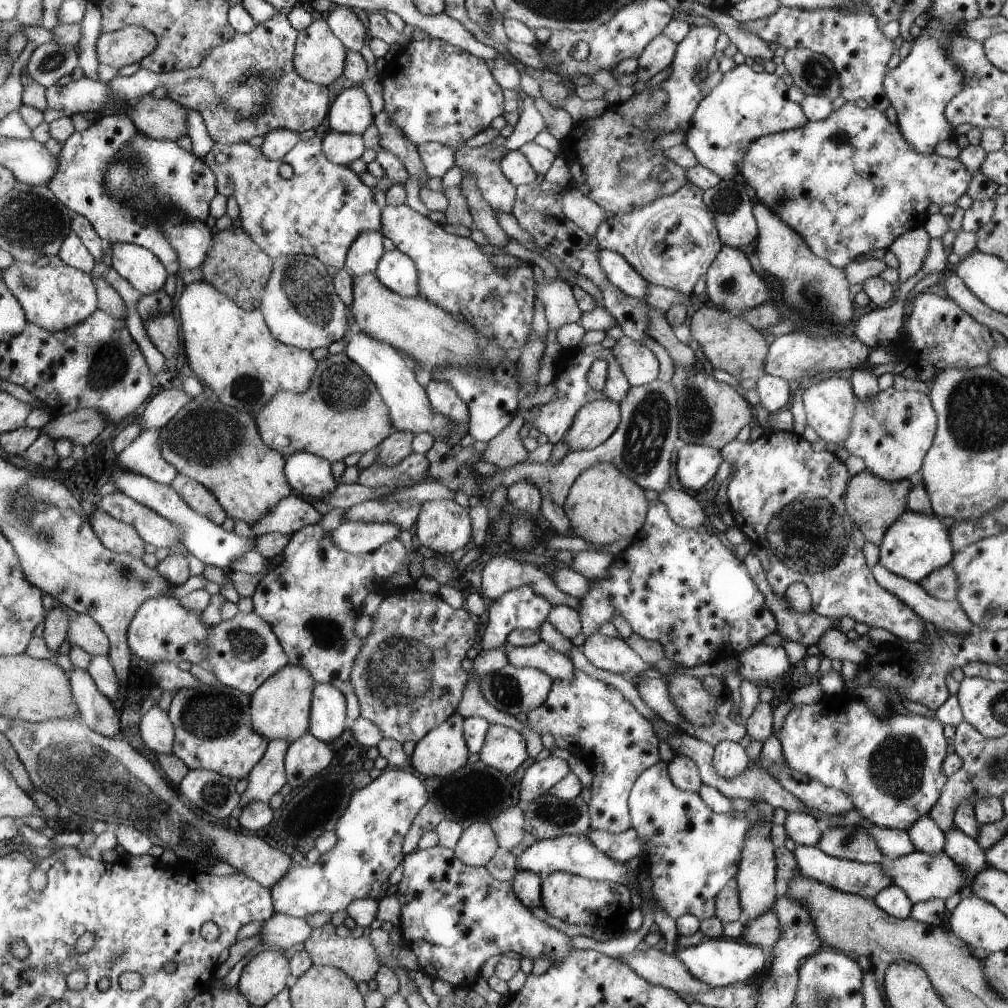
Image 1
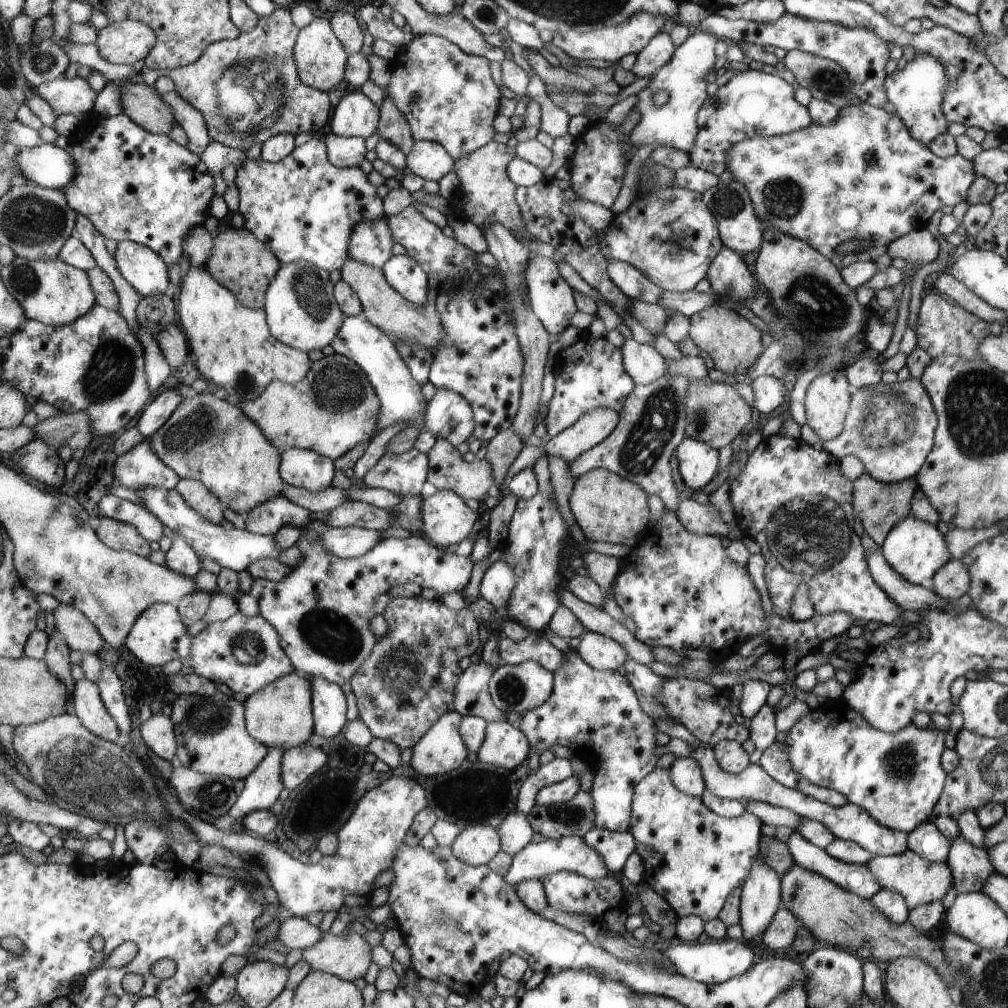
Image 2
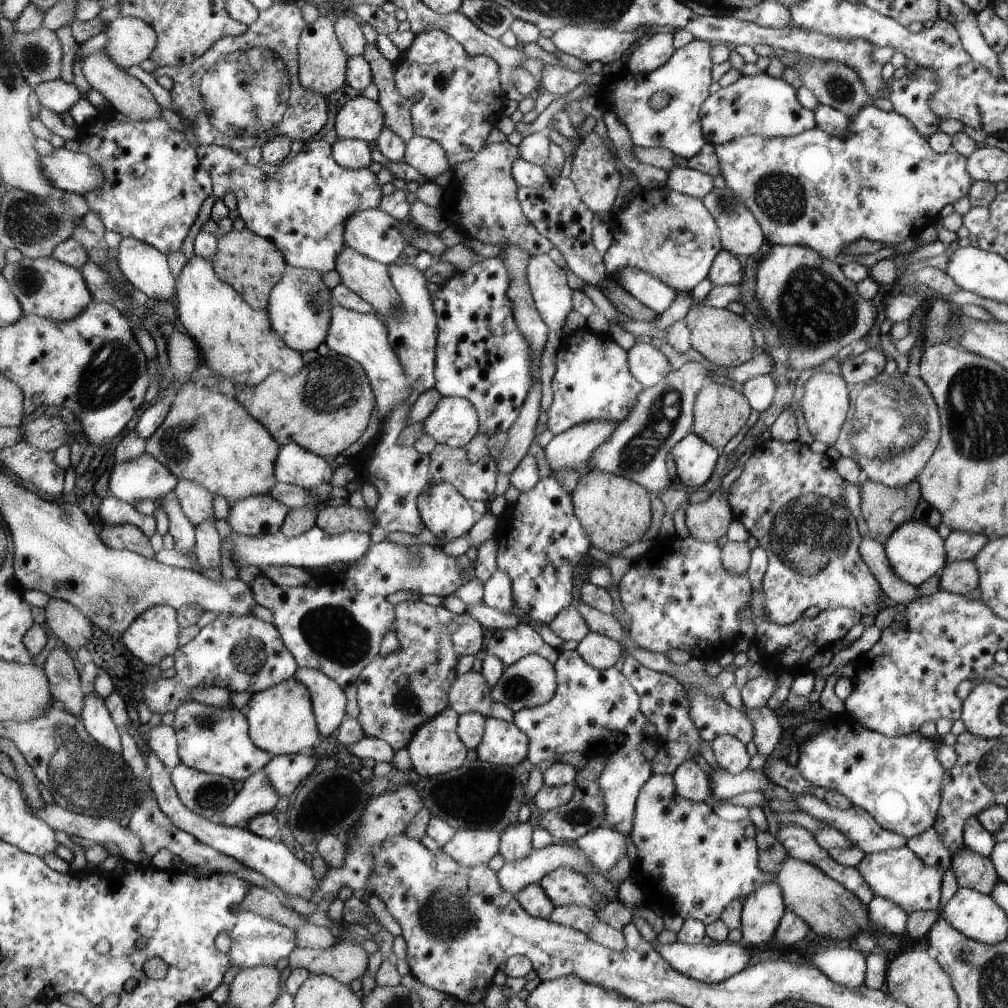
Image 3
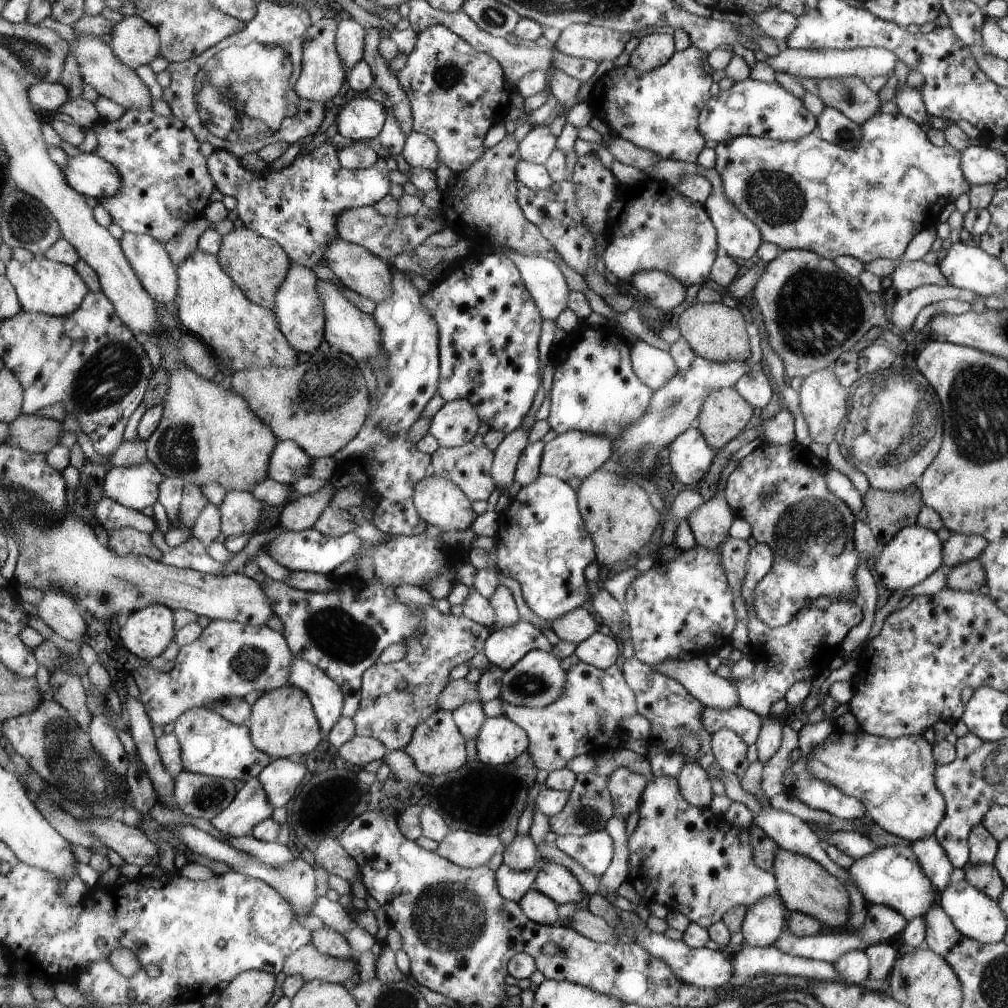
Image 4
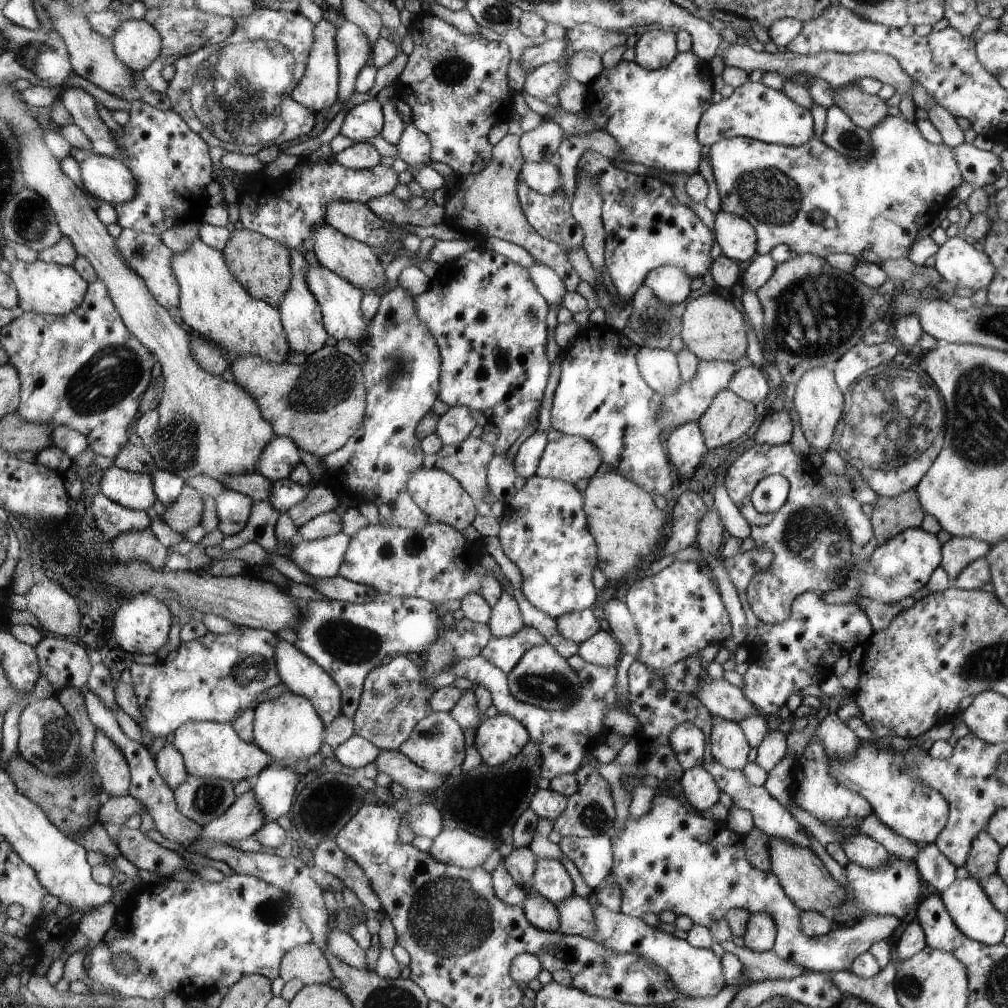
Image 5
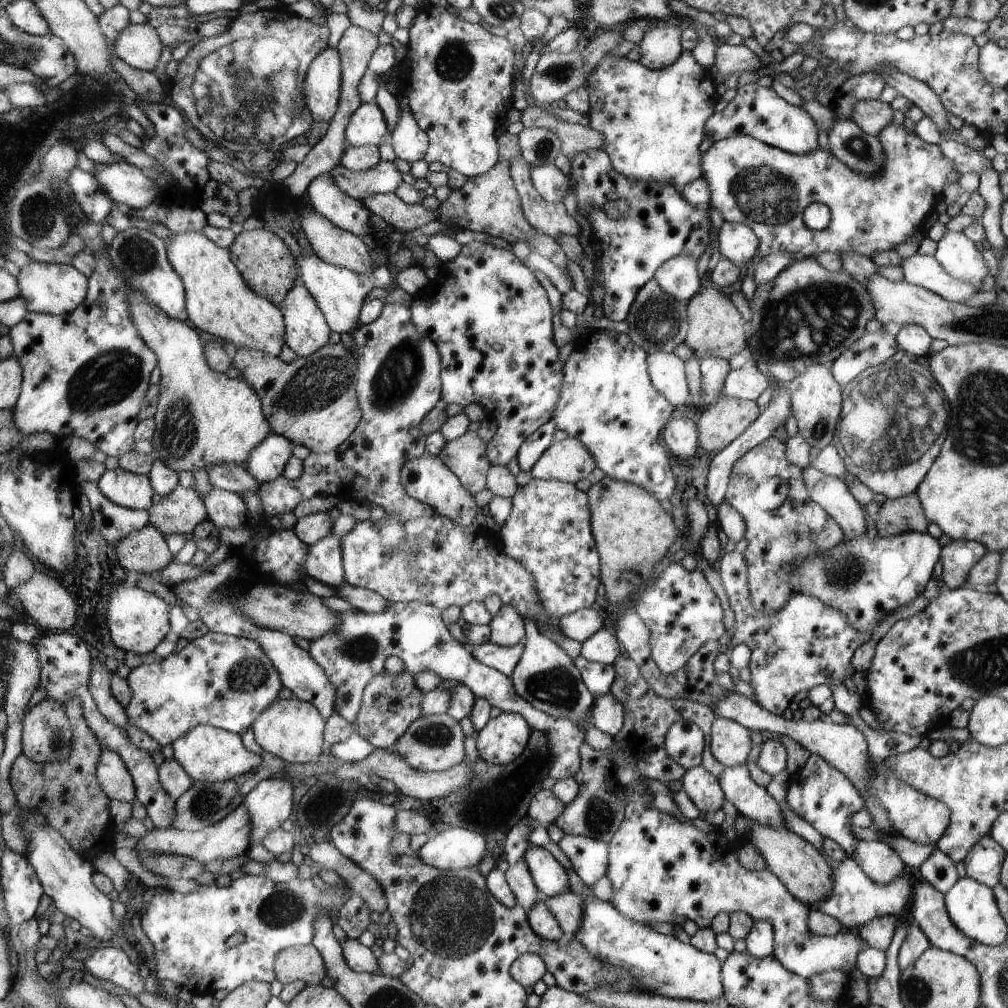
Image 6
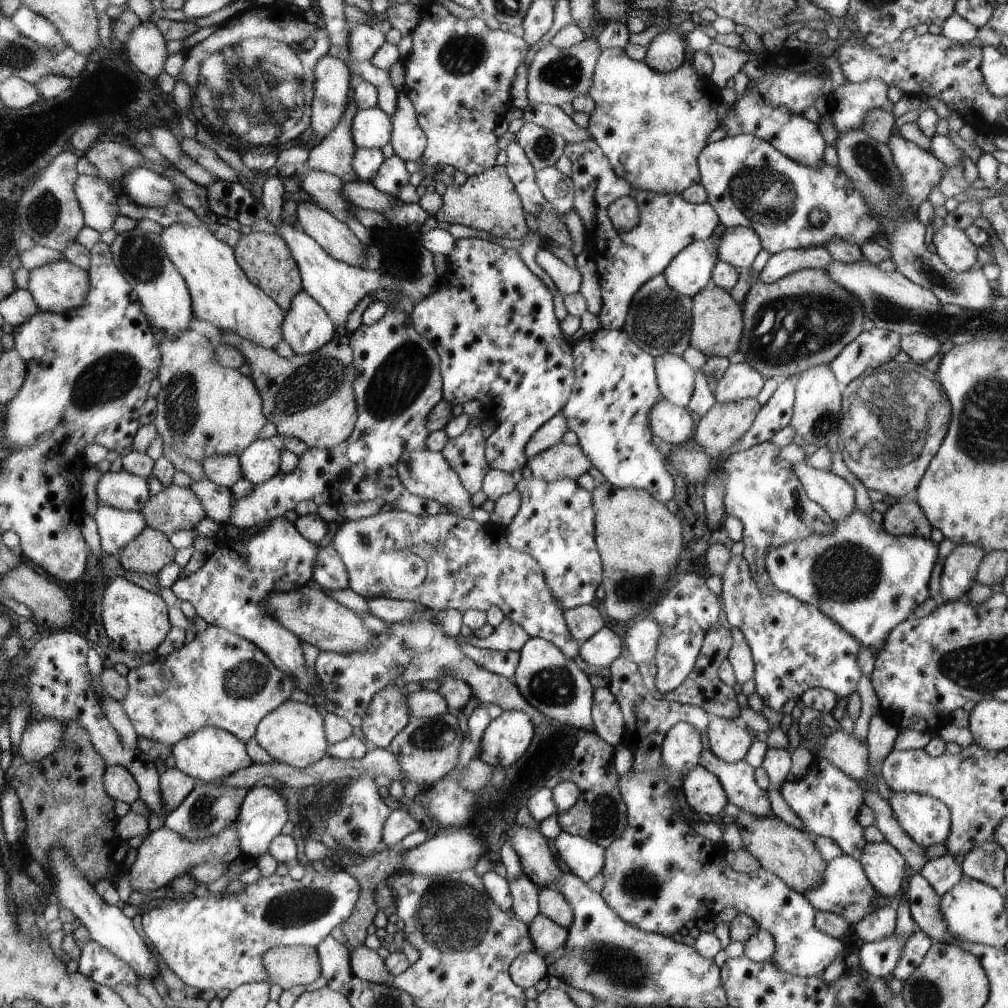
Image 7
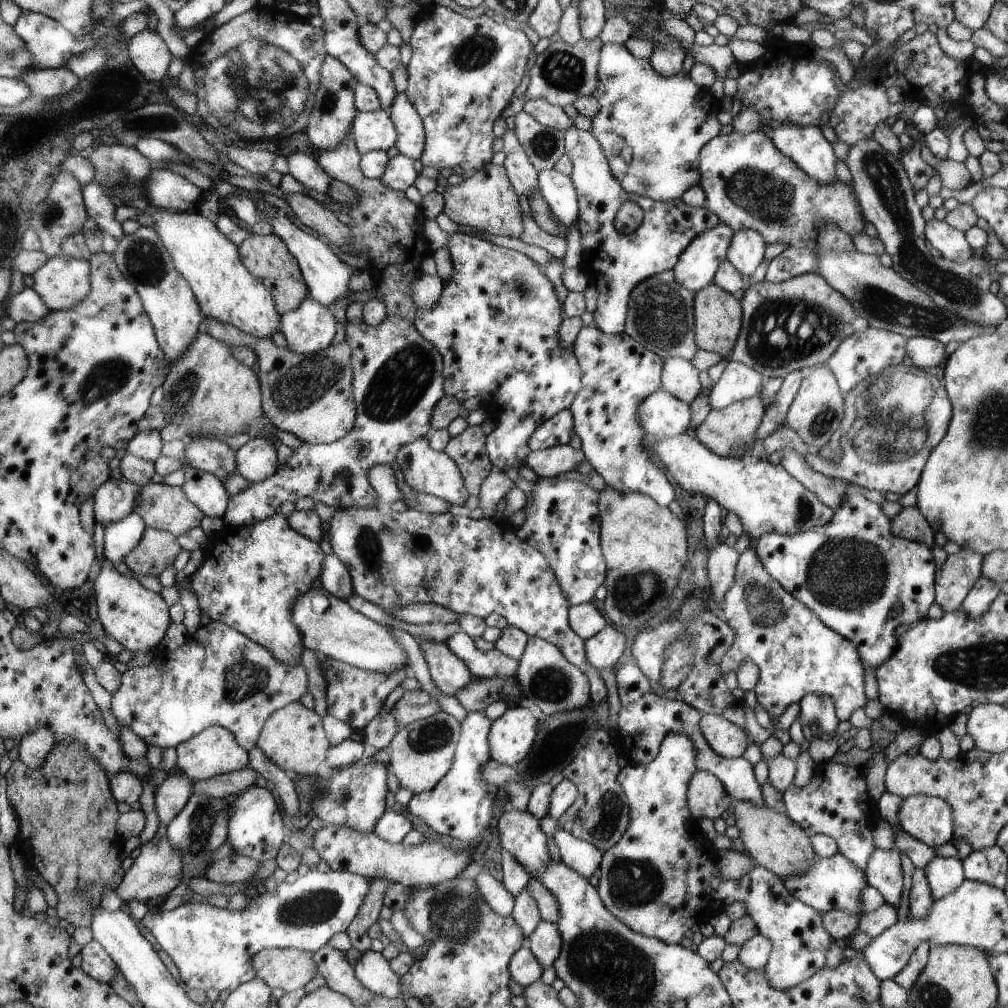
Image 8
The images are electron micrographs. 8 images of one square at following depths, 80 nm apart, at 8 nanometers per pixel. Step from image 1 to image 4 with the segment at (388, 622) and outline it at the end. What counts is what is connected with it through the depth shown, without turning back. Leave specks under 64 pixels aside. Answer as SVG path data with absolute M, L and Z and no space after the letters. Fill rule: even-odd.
M419 606L416 610L412 610L412 616L416 616L420 620L420 634L406 640L404 645L406 655L403 656L402 660L390 664L377 662L364 672L361 684L361 700L353 717L356 735L376 738L380 744L386 746L387 751L403 750L404 746L411 742L420 722L427 721L432 714L439 711L439 695L447 689L451 670L476 657L486 645L486 638L491 637L490 628L481 626L464 615L442 614L433 606ZM397 682L405 683L405 688L399 690L396 686Z

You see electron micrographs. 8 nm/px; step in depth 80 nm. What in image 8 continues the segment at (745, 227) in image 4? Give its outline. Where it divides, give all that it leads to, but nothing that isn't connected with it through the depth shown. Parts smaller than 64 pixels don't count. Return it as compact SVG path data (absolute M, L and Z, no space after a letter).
M738 230L728 246L728 262L748 279L764 262L767 247L762 234L752 230Z

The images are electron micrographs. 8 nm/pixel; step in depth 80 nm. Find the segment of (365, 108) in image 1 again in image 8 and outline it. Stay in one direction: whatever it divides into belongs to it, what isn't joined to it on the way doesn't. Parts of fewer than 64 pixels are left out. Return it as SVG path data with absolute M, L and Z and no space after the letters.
M383 109L376 112L359 112L352 124L351 136L354 138L356 150L363 156L372 150L388 151L396 146L396 131L394 120Z

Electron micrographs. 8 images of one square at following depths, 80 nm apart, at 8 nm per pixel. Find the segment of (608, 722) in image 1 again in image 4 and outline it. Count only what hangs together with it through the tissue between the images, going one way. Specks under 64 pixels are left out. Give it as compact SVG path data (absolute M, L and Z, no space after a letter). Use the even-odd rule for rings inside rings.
M575 654L562 659L562 663L564 672L568 674L568 684L566 684L562 698L552 702L550 706L546 706L546 708L524 707L506 702L501 695L498 697L503 716L511 719L514 723L518 723L527 732L527 738L530 740L528 752L530 752L537 770L545 770L548 774L554 770L566 768L568 761L582 754L593 756L613 750L612 746L616 746L616 738L627 736L622 726L624 718L637 714L635 692L631 686L628 686L619 664L610 666L607 670L601 670L584 663ZM626 766L616 771L608 781L608 791L611 792L612 803L615 804L615 816L627 820L636 810L646 787L646 778L642 774L636 774Z

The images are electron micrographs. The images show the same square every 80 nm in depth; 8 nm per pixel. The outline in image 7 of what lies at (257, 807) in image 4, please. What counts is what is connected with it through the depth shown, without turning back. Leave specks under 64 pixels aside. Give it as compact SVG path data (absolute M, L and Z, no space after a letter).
M234 823L230 824L228 828L224 828L224 832L218 832L216 836L210 836L210 838L200 840L200 842L190 842L190 840L178 836L176 832L168 830L164 825L161 828L156 828L156 830L148 831L137 851L138 858L129 867L131 874L130 888L131 893L140 894L144 891L168 888L174 878L184 876L190 868L194 868L198 864L233 862L242 857Z

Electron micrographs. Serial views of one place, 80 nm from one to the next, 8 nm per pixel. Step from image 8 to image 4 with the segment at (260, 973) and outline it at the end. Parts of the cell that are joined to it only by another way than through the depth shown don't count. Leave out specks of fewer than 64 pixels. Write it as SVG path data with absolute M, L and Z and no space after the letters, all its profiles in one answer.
M306 943L284 962L283 972L286 976L300 974L305 982L324 980L342 985L359 973L359 964L352 958L344 960L324 955L316 950L316 946Z

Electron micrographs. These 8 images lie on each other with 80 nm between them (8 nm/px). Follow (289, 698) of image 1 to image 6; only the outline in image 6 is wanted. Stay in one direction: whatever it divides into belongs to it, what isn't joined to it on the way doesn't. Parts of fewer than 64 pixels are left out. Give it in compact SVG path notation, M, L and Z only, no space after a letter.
M292 697L290 700L278 700L268 710L264 710L262 716L252 726L251 731L254 733L256 743L264 752L269 752L289 764L310 763L316 759L316 756L320 756L322 746L324 746L324 738L322 738L322 734L324 734L324 718L320 716L321 713L316 710L312 703L304 702L297 697Z

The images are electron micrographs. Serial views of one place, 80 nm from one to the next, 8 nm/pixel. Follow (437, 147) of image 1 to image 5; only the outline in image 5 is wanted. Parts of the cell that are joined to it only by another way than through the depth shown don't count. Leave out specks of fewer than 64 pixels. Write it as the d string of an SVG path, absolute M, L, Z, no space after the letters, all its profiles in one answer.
M406 124L403 138L396 144L398 159L409 166L419 167L431 164L432 146L430 136L420 131L414 124Z

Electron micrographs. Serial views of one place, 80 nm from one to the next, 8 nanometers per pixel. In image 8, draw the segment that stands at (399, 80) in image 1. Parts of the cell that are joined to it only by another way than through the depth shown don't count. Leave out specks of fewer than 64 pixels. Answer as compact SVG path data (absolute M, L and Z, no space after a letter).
M429 5L421 9L415 20L411 38L412 60L406 66L408 71L408 88L404 94L419 112L426 132L426 146L420 156L424 167L443 169L460 166L465 176L483 170L492 163L494 156L494 134L492 124L508 106L514 96L518 84L522 82L528 58L532 52L532 44L524 32L518 28L508 28L490 20L490 14L482 14L476 18L466 18L456 14L450 8L440 5Z

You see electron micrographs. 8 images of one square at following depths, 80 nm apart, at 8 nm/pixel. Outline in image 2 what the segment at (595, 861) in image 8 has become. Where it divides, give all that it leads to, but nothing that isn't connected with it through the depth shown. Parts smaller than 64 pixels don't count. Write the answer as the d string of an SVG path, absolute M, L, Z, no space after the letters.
M592 828L583 839L604 859L611 874L620 876L628 856L636 849L636 840L630 830L617 833L606 829Z

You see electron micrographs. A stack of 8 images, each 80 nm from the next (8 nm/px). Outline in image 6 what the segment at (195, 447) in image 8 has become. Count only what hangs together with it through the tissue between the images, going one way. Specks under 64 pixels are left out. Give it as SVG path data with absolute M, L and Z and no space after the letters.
M216 464L206 468L211 486L231 492L257 492L259 482L248 474L242 464Z

